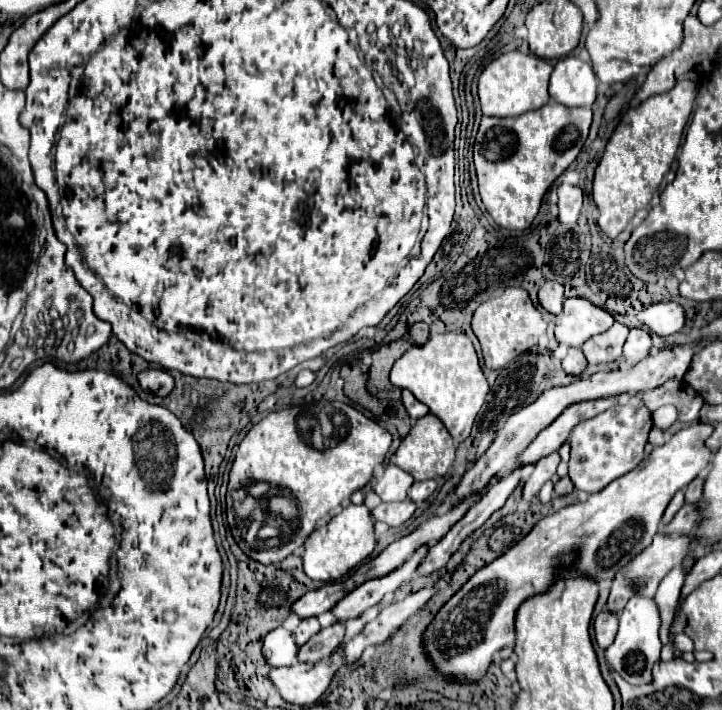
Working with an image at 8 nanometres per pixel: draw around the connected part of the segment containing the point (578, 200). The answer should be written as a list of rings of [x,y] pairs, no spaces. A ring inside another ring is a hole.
[[[559,184],[559,222],[565,226],[573,226],[583,208],[583,190],[571,184]]]

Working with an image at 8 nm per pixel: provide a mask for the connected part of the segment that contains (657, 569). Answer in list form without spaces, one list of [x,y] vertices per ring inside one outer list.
[[[657,534],[653,544],[647,550],[637,554],[637,558],[633,558],[633,562],[629,562],[629,566],[625,566],[617,572],[613,586],[611,586],[609,600],[607,600],[607,610],[613,614],[621,614],[621,610],[625,608],[625,602],[629,602],[629,598],[633,598],[635,594],[639,594],[643,598],[653,598],[659,582],[671,572],[671,568],[681,564],[681,558],[685,558],[685,550],[689,550],[689,536]]]

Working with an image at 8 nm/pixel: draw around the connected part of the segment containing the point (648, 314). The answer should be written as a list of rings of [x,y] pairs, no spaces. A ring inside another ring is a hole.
[[[661,302],[645,308],[637,318],[661,338],[679,332],[685,326],[685,308],[677,302]]]

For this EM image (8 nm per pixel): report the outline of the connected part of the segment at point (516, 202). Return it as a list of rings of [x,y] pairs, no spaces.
[[[553,102],[515,118],[483,116],[475,138],[473,162],[483,206],[501,228],[525,230],[531,226],[549,186],[579,156],[589,126],[589,108],[565,108]]]

